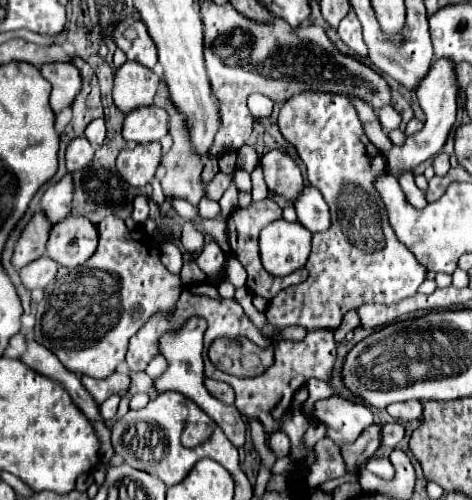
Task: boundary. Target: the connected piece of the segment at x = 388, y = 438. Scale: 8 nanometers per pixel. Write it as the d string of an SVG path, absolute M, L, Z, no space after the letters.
M393 424L393 426L383 426L383 432L381 432L381 446L387 446L387 448L395 448L399 444L399 440L403 438L403 426L401 424Z

